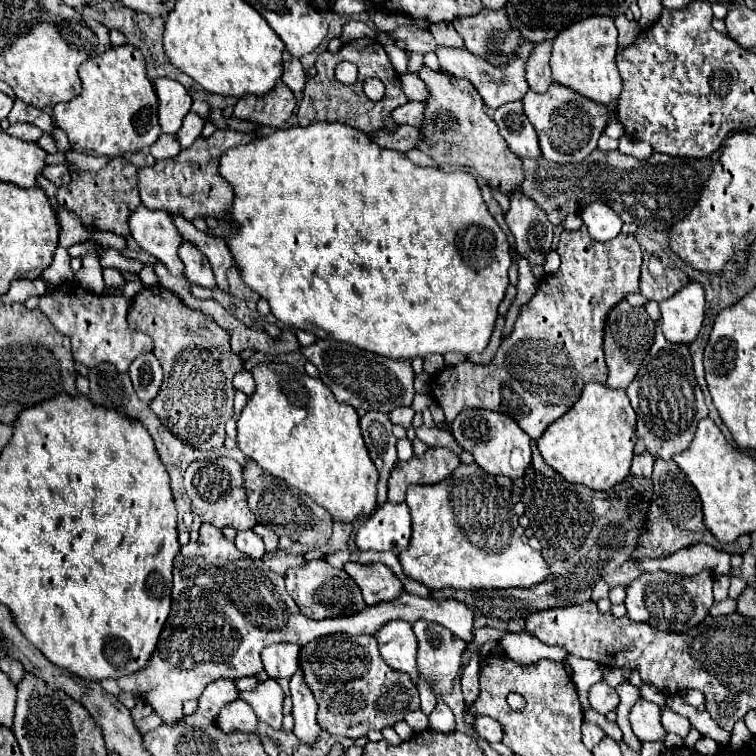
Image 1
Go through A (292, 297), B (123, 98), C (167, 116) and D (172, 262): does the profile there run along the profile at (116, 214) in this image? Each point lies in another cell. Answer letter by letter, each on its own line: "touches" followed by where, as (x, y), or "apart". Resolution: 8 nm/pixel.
A: apart
B: touches (119, 156)
C: apart
D: touches (128, 220)

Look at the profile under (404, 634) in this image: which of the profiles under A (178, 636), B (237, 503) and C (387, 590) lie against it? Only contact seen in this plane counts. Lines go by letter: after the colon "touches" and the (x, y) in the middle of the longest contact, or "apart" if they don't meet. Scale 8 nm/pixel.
A: touches (392, 620)
B: apart
C: apart

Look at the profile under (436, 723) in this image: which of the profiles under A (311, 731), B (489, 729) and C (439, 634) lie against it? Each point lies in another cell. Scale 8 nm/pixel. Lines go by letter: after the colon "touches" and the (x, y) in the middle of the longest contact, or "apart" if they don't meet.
A: apart
B: apart
C: touches (436, 703)

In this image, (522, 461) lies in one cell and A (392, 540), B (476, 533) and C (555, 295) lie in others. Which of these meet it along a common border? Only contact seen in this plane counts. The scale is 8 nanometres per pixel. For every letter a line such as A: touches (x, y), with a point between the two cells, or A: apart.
A: apart
B: touches (484, 470)
C: touches (499, 412)

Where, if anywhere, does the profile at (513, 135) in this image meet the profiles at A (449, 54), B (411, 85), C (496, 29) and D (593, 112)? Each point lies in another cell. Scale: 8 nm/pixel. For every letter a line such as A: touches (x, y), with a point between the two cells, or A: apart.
A: touches (505, 103)
B: apart
C: apart
D: touches (533, 127)

